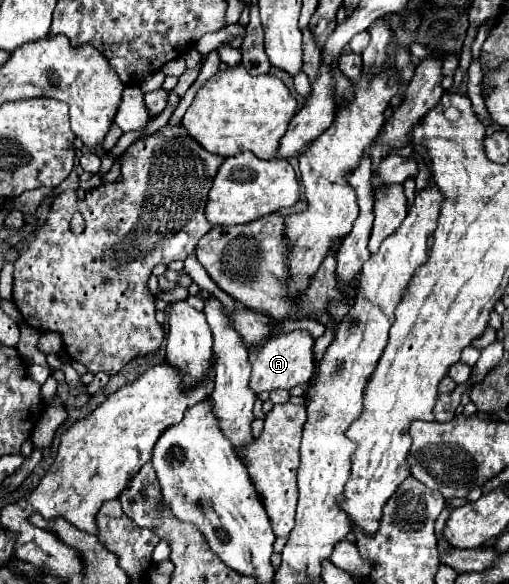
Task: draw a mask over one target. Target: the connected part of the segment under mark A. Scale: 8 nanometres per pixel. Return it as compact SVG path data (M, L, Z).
M291 331L291 333L279 333L265 341L265 345L257 353L251 355L251 383L249 387L255 393L261 391L273 391L273 389L293 389L295 385L305 385L313 375L313 337L307 331Z

